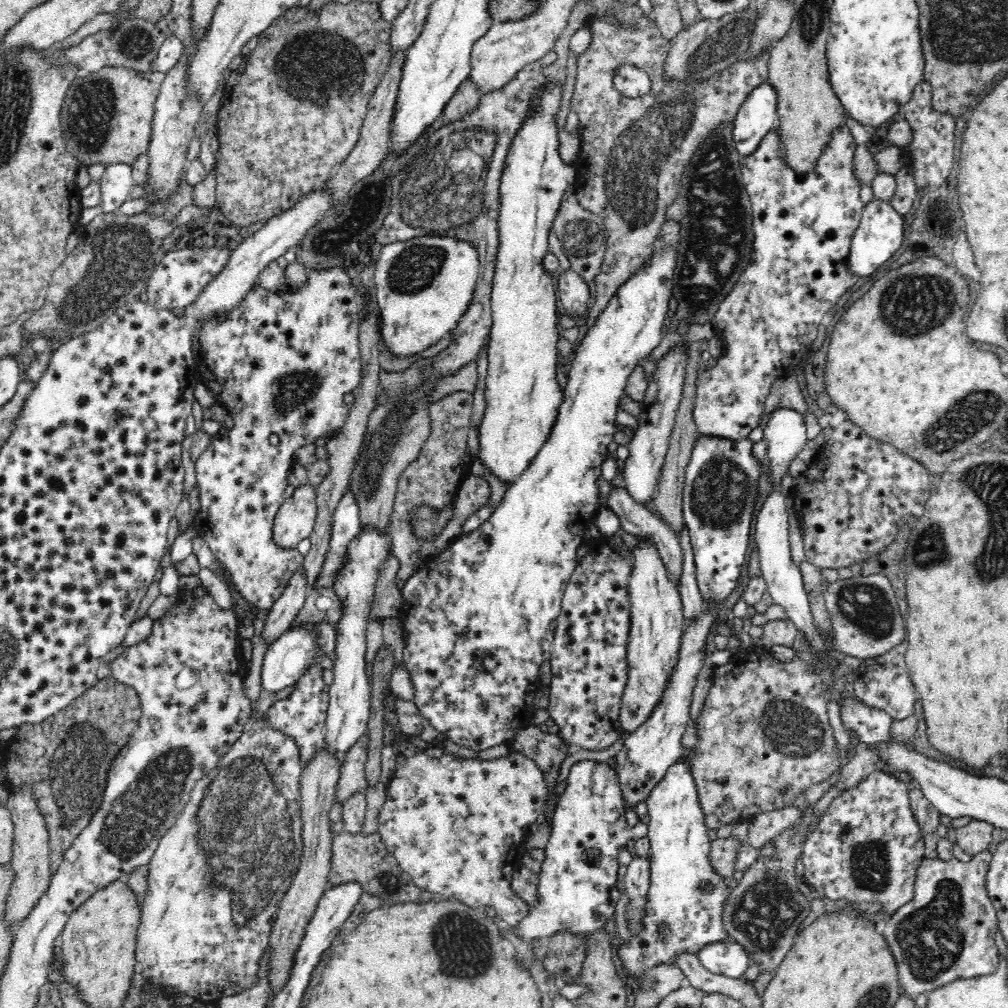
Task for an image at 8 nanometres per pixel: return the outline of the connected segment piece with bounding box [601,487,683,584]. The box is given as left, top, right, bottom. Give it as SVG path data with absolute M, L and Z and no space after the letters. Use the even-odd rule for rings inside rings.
M612 488L608 497L601 501L604 502L604 504L601 503L602 505L613 510L619 516L624 531L632 535L647 533L647 536L651 536L651 540L655 541L655 545L659 549L667 572L670 572L670 574L676 578L676 582L680 584L683 571L683 550L675 531L669 527L651 507L647 508L645 505L636 502L625 488Z

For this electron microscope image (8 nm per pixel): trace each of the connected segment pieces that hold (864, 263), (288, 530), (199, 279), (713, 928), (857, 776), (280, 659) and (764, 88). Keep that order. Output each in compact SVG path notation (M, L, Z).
M873 198L871 202L866 204L861 214L858 230L856 230L854 239L852 239L850 256L851 271L860 277L867 277L868 274L876 272L890 256L898 252L898 250L902 248L902 244L904 244L904 219L906 218L908 217L900 216L900 214L892 208L888 200L876 200Z
M308 481L298 484L290 498L280 505L273 532L276 541L284 548L294 548L304 538L309 538L317 517L316 487Z
M218 247L167 252L162 260L155 264L154 270L148 279L145 288L147 302L152 306L168 311L188 307L191 302L197 300L197 293L204 288L204 284L208 284L209 278L216 276L224 268L230 252L231 250Z
M684 763L672 764L667 770L666 775L663 780L650 792L647 799L648 815L650 815L650 822L646 825L647 827L647 837L650 844L650 864L651 864L651 876L650 884L648 886L648 892L646 892L646 900L644 904L641 905L642 916L641 920L637 921L636 928L630 931L632 935L632 940L628 940L626 944L620 941L620 948L618 948L618 956L622 960L622 965L624 966L624 972L628 973L630 976L636 976L636 978L642 978L642 982L650 974L650 970L654 970L656 967L660 966L677 966L677 958L679 954L690 953L694 956L698 956L699 951L702 951L704 947L709 944L722 943L728 938L730 938L730 932L724 928L724 907L727 906L727 900L730 898L728 895L728 884L726 884L726 876L720 874L716 871L716 868L711 864L711 846L710 838L708 838L708 827L705 823L705 816L703 815L702 808L699 804L698 794L696 786L693 782L692 776L688 774L688 767L684 766Z
M864 743L856 745L856 753L849 762L841 767L838 782L834 784L834 788L838 790L851 790L858 784L862 783L870 773L880 767L878 753L868 749Z
M315 620L298 621L288 628L282 636L272 640L266 650L261 668L261 686L270 695L291 686L310 668L332 669L332 658L323 651L319 640L319 624Z
M770 80L761 81L738 109L732 124L735 149L741 156L750 152L778 122L778 92Z

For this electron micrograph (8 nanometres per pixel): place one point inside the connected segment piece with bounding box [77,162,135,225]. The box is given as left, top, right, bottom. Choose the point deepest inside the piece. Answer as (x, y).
(117, 181)

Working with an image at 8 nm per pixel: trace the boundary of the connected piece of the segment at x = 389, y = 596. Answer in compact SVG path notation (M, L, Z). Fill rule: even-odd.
M391 555L384 562L375 587L369 618L398 617L401 608L401 590L398 588L398 557Z

